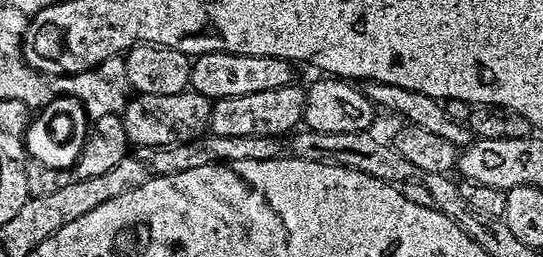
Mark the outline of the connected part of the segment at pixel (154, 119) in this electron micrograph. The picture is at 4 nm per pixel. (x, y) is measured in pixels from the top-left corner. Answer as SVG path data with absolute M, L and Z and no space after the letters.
M185 89L177 95L147 95L136 93L121 115L127 141L132 147L176 146L204 137L211 128L212 99Z

